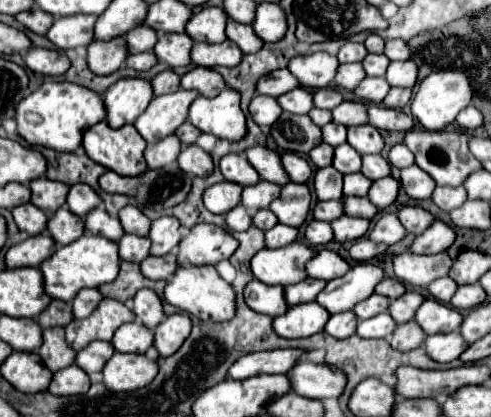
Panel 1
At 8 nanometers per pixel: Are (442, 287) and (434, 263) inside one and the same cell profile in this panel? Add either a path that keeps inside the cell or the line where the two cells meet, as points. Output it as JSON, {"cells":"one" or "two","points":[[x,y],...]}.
{"cells":"two","points":[[424,289],[431,282],[433,282],[433,280],[448,275]]}

